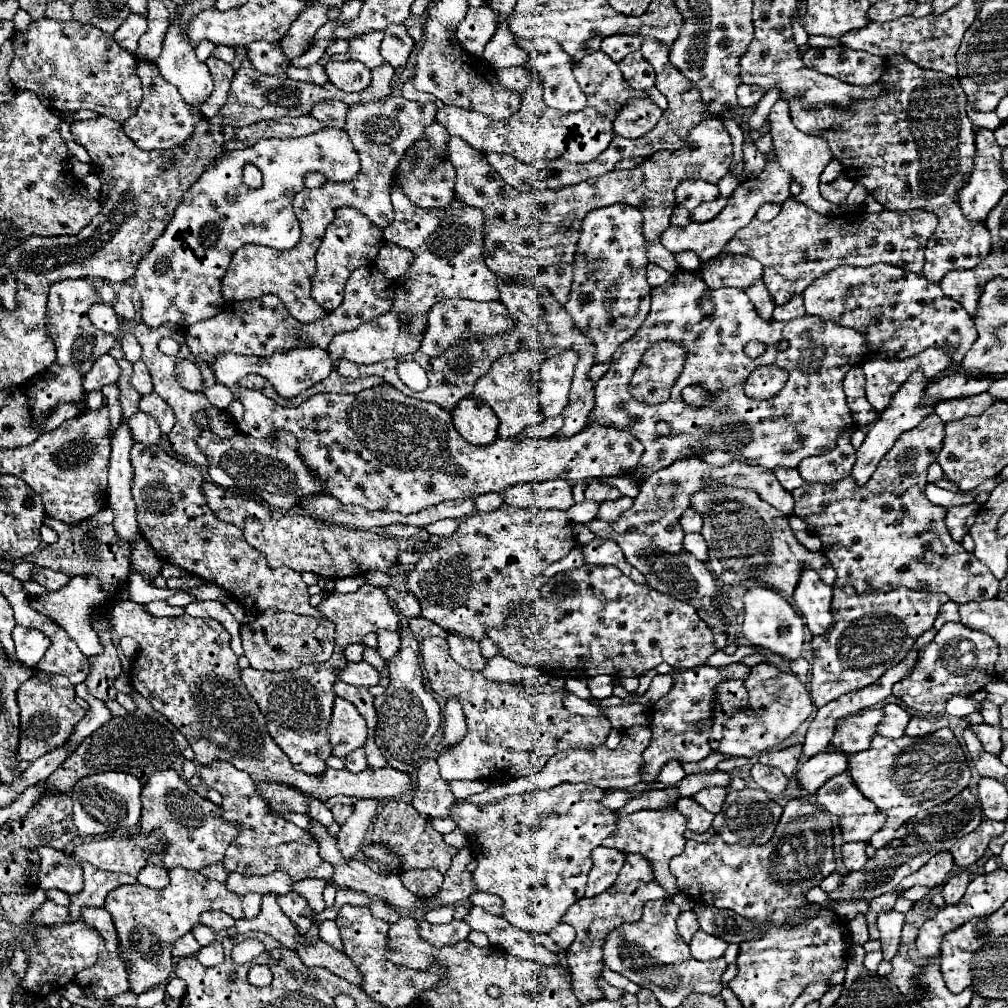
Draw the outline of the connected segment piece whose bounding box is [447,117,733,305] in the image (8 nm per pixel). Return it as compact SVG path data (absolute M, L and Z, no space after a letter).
M707 119L699 125L695 125L687 137L685 137L685 145L679 151L657 151L651 157L647 157L641 165L629 169L629 171L609 171L607 175L599 177L599 179L589 179L583 183L575 183L569 187L561 187L557 191L553 189L545 189L545 191L517 191L511 189L501 175L487 163L485 155L477 149L473 149L465 139L459 139L457 135L453 135L447 143L447 151L449 151L449 159L457 171L457 181L455 181L455 195L459 201L479 207L485 215L487 215L487 235L485 235L485 245L483 245L483 257L487 267L503 277L527 277L527 279L539 279L537 283L543 283L553 299L561 305L567 303L567 295L569 295L569 285L573 279L571 273L571 263L573 263L573 251L563 251L563 239L571 239L579 235L579 227L581 227L581 219L599 207L607 207L613 203L629 203L635 205L637 209L643 211L645 223L643 223L643 235L645 235L645 247L647 247L647 257L651 263L663 267L669 273L677 271L677 263L673 259L673 253L667 251L659 237L661 233L669 227L669 217L675 209L675 189L681 181L687 179L703 179L707 183L719 183L719 179L729 171L729 165L733 163L733 145L731 145L731 137L723 125L721 119Z

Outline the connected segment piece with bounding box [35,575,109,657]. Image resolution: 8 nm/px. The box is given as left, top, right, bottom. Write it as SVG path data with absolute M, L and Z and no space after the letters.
M77 575L71 579L71 583L67 583L67 587L63 591L55 591L49 593L45 597L35 599L35 607L39 613L55 619L55 623L59 623L65 631L69 631L71 639L75 639L77 647L81 649L81 653L85 657L95 657L103 653L103 643L99 639L99 635L95 635L95 631L91 631L91 613L97 607L103 607L109 599L109 593L101 587L101 579L95 575Z

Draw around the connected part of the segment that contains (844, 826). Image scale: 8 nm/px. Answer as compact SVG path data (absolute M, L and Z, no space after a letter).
M877 811L873 815L853 815L839 819L843 841L869 841L873 833L877 833L887 821L887 813Z

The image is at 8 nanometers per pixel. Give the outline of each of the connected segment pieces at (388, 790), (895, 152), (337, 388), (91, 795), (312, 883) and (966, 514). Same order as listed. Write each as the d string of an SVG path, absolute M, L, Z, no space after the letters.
M115 601L107 609L111 627L119 637L129 635L139 643L139 653L131 667L131 685L141 693L153 709L163 713L189 741L195 759L203 765L213 759L229 761L231 765L255 775L255 781L277 781L293 785L321 801L347 795L353 799L397 799L415 789L411 777L391 767L367 767L361 773L327 769L319 779L295 771L287 755L271 739L257 703L243 687L239 677L237 655L231 651L231 635L215 619L181 617L151 617L143 605L133 601Z
M903 57L887 61L887 69L880 81L885 85L885 93L877 100L865 101L864 106L859 103L859 106L851 106L849 111L831 111L831 107L803 111L803 107L795 103L795 107L789 107L791 119L799 131L825 139L833 159L843 165L845 177L863 185L885 209L927 209L939 217L933 243L927 243L925 247L925 279L939 283L947 271L971 269L979 265L991 251L991 233L987 231L985 223L969 221L959 207L959 191L963 189L961 185L969 181L975 161L975 131L965 111L967 101L957 77L921 69Z
M335 371L321 383L315 383L311 389L303 391L299 397L293 397L289 405L299 405L303 399L315 395L315 393L321 393L321 391L335 391L335 393L359 393L367 387L375 387L375 385L383 385L385 381L379 379L379 377L365 377L365 379L351 379L351 377L343 377L343 375L337 375Z
M95 773L83 777L71 791L73 799L73 819L79 835L95 837L113 831L129 831L137 827L141 813L141 783L135 775L129 773Z
M305 879L305 881L297 881L293 889L301 891L303 897L309 899L311 909L316 913L321 913L325 909L323 900L325 885L327 885L327 881L323 881L323 879Z
M969 503L969 505L959 505L951 507L945 517L945 525L955 541L963 541L963 537L969 533L971 525L975 523L975 517L979 513L979 503Z

